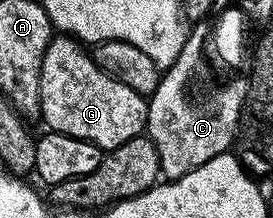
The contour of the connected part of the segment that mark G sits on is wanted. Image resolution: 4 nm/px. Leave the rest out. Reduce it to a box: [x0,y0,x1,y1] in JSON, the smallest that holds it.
[40,33,147,152]

